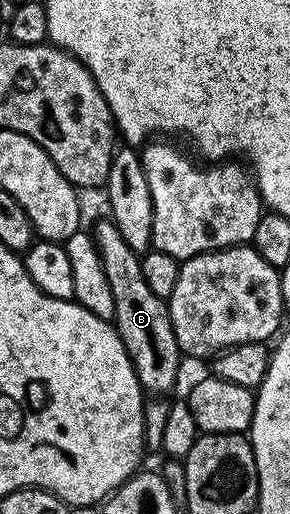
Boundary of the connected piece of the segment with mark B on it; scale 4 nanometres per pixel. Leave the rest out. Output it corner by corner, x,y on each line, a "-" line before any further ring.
111,219
97,221
93,235
99,248
105,278
109,282
109,290
113,290
113,323
129,354
139,385
147,394
167,394
163,392
173,391
179,380
179,360
181,361
167,301
157,298
157,294
153,294
153,289
145,283
145,274
141,274
140,253
134,252
125,243
125,238
121,238
121,230
117,230

